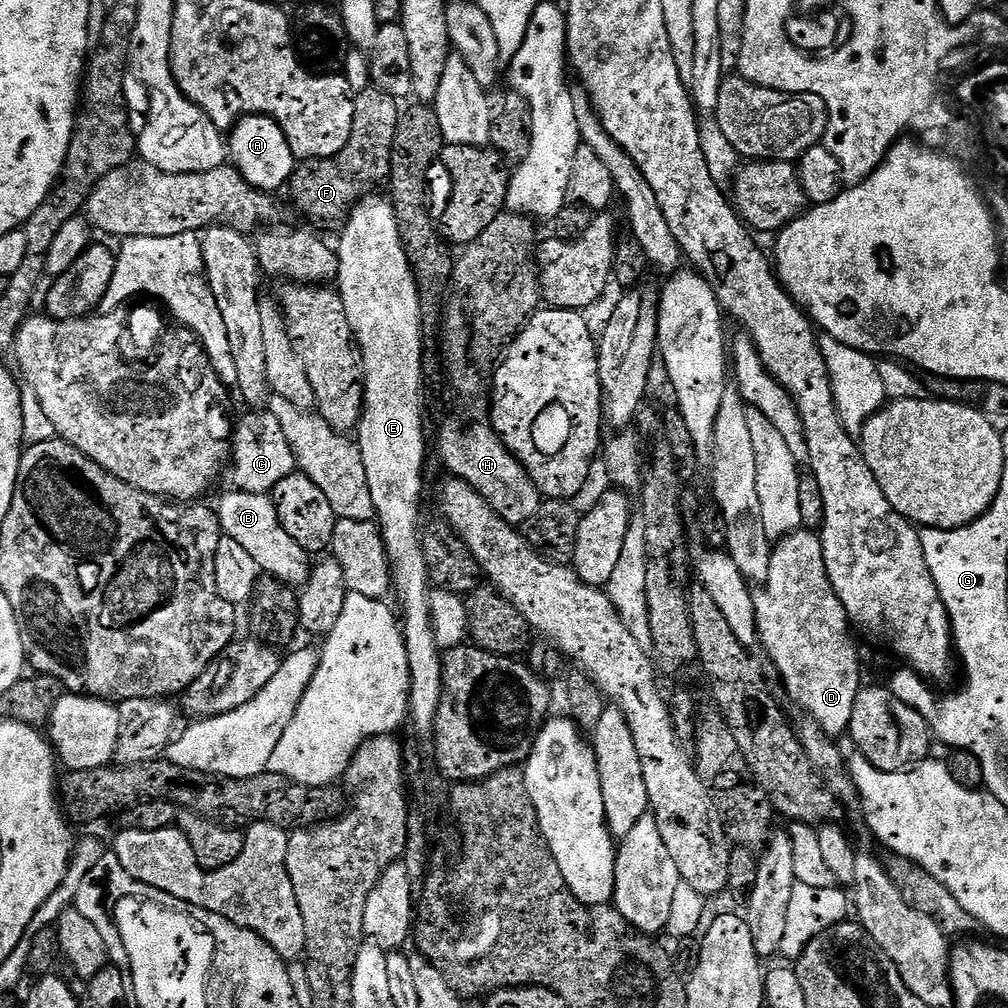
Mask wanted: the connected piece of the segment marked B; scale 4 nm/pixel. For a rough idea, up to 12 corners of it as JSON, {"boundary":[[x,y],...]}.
{"boundary":[[229,491],[221,533],[261,573],[307,584],[310,554],[282,530],[273,497]]}

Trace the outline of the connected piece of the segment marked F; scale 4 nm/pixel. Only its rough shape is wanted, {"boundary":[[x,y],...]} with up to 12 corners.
{"boundary":[[355,93],[350,142],[297,163],[292,200],[343,221],[392,175],[397,97]]}

